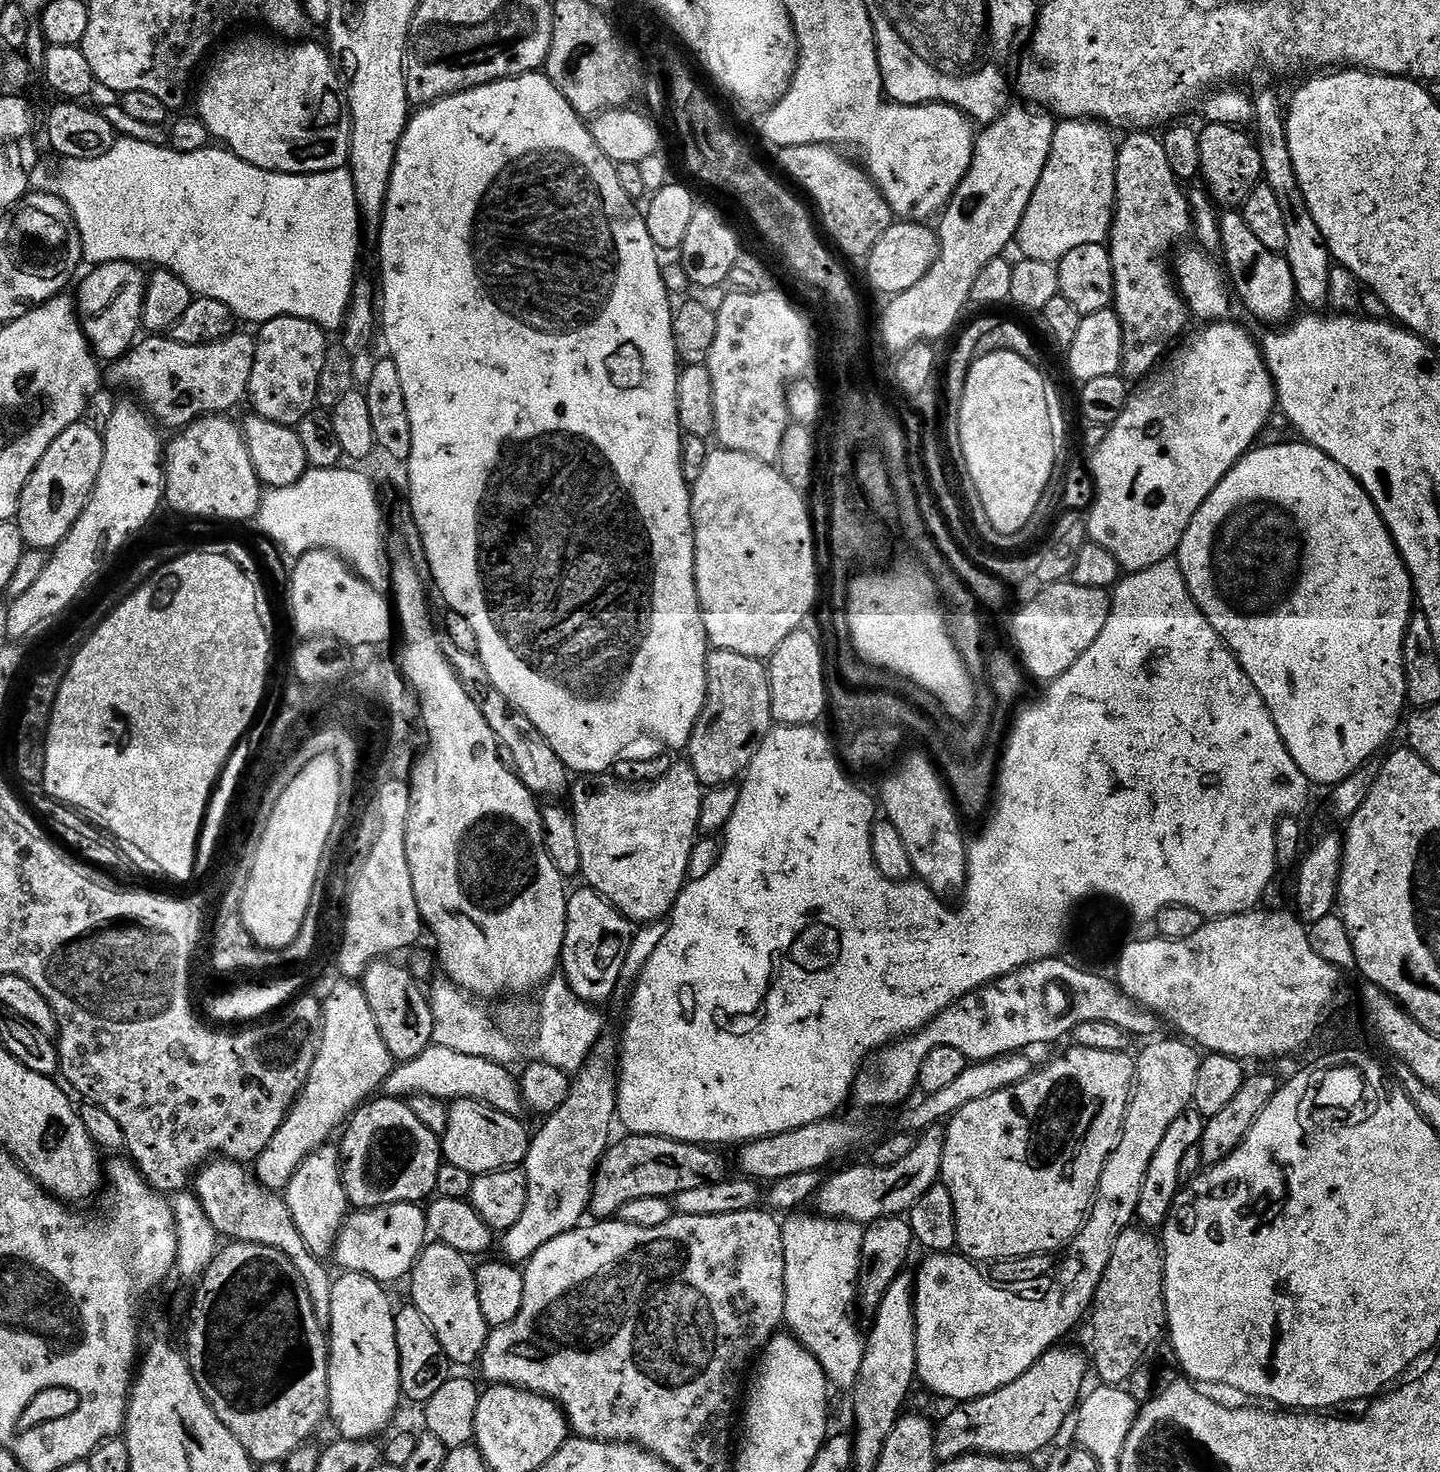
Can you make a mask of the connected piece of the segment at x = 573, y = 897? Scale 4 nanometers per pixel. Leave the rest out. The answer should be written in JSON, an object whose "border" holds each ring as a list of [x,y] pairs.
{"border":[[[581,886],[568,896],[568,920],[564,923],[564,945],[560,947],[562,975],[572,995],[585,1002],[608,1000],[616,988],[616,979],[624,968],[624,951],[628,948],[629,921],[612,901],[595,888]]]}

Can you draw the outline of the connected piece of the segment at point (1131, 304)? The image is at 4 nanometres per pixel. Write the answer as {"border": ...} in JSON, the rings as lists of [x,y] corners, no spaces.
{"border":[[[1132,130],[1124,141],[1119,141],[1116,149],[1116,201],[1112,218],[1116,275],[1112,281],[1116,287],[1114,311],[1125,330],[1122,365],[1125,377],[1143,377],[1153,367],[1159,339],[1168,339],[1172,332],[1176,332],[1176,320],[1180,320],[1180,304],[1176,304],[1176,296],[1172,296],[1172,288],[1168,288],[1168,276],[1164,276],[1164,248],[1168,248],[1168,244],[1172,244],[1172,240],[1176,240],[1176,236],[1188,228],[1188,220],[1193,216],[1187,198],[1172,185],[1178,176],[1173,161],[1164,149],[1164,141],[1159,135],[1156,137],[1152,134],[1148,130]]]}

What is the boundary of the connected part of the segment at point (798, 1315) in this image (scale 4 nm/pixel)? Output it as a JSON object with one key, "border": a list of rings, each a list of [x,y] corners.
{"border":[[[792,1216],[782,1224],[782,1322],[821,1364],[835,1387],[837,1384],[840,1388],[851,1389],[860,1375],[866,1343],[862,1332],[860,1336],[851,1320],[852,1303],[856,1300],[856,1279],[860,1276],[861,1229],[835,1218],[816,1216]]]}

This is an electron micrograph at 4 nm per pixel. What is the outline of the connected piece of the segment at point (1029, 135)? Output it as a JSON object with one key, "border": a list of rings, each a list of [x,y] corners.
{"border":[[[1011,104],[993,123],[983,125],[975,133],[970,146],[968,190],[1012,190],[1024,188],[1016,183],[1036,184],[1036,174],[1047,165],[1057,123],[1048,116],[1040,116],[1028,129],[1031,122],[1024,107]]]}

